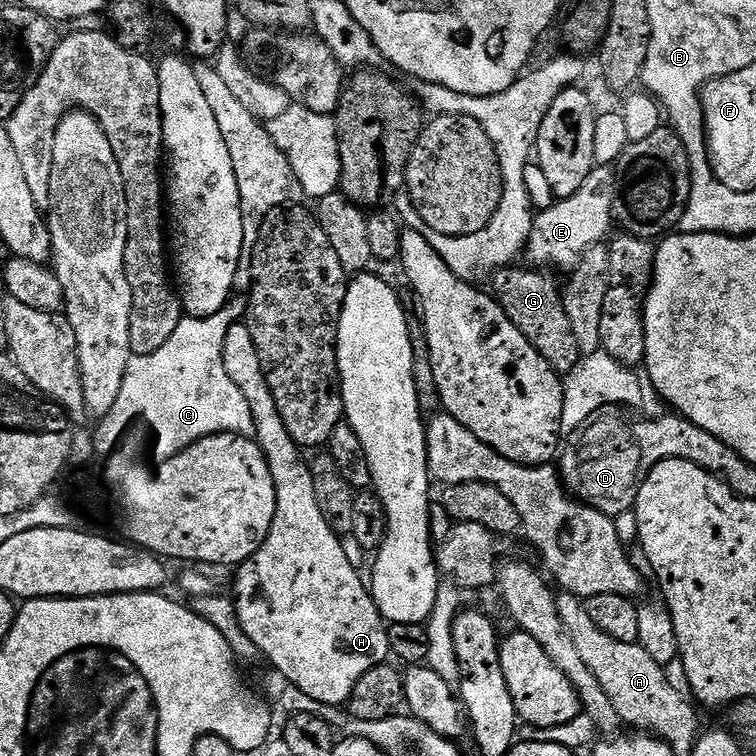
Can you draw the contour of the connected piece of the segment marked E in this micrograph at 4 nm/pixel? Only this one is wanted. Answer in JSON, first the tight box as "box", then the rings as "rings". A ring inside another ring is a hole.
{"box":[526,166,615,270],"rings":[[[596,166],[574,194],[557,199],[550,210],[536,212],[526,245],[528,256],[533,260],[531,263],[536,266],[557,264],[565,270],[576,268],[578,262],[582,262],[586,250],[601,243],[613,231],[612,199],[615,189],[615,171],[608,166]]]}

